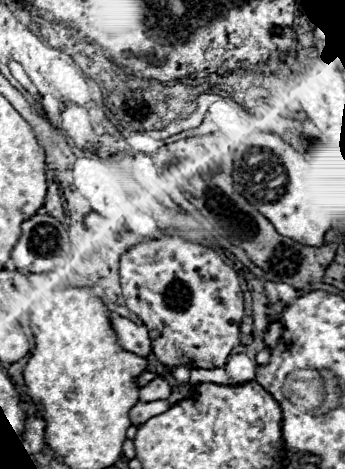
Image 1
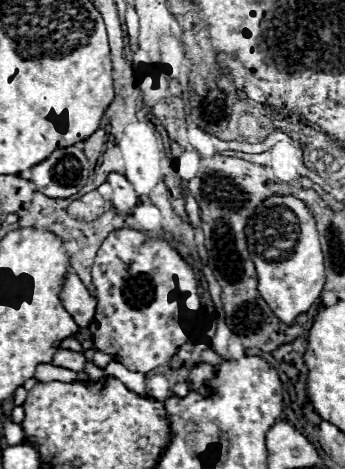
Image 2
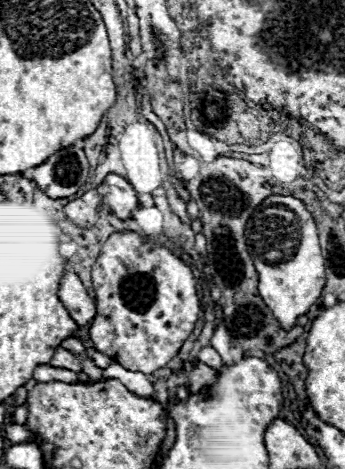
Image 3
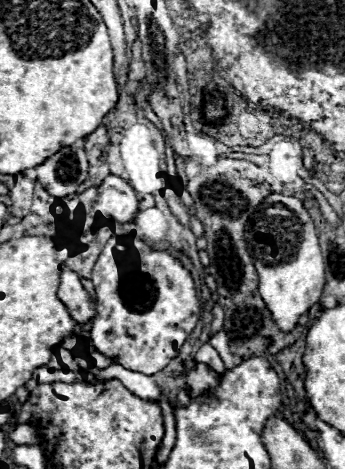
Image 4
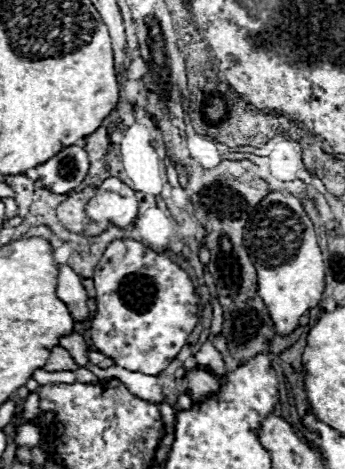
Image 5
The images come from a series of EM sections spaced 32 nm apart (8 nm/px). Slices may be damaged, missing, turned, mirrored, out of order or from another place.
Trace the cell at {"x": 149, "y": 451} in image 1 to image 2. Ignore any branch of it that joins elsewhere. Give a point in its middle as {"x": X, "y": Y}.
{"x": 102, "y": 440}

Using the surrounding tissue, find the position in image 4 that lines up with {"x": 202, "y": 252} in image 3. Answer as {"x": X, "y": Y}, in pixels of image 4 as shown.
{"x": 202, "y": 252}

